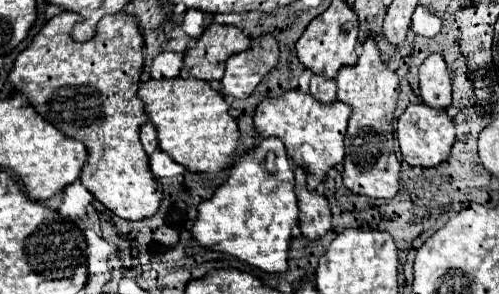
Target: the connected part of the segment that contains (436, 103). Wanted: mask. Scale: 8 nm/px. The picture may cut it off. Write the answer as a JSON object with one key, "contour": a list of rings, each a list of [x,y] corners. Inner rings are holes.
{"contour":[[[431,53],[419,67],[419,87],[423,103],[435,109],[451,105],[451,77],[439,53]]]}

